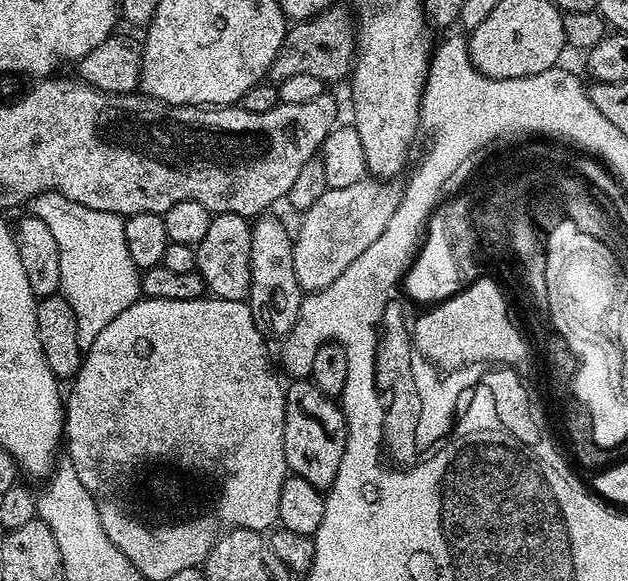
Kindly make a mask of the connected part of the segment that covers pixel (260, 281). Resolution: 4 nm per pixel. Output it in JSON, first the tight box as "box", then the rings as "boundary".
{"box":[248,214,302,338],"boundary":[[[263,214],[253,221],[250,251],[250,294],[248,303],[256,326],[267,337],[285,338],[296,326],[302,305],[302,287],[296,282],[294,236],[274,214]]]}

